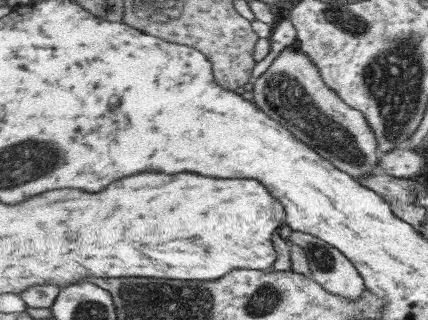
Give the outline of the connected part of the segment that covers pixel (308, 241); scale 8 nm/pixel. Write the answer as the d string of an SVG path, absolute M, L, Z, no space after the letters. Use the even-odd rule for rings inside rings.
M298 230L292 231L288 239L291 244L298 244L304 247L308 262L310 262L310 270L312 270L310 275L314 276L315 280L320 285L323 285L323 288L328 293L342 296L352 303L364 299L367 285L363 280L363 276L356 269L355 264L351 260L348 260L348 257L344 256L344 253L340 249L334 248L332 244L328 244L328 242L321 238L312 236L312 234L306 234L306 232L298 232Z

